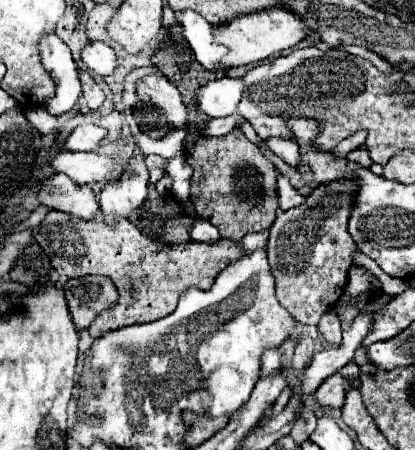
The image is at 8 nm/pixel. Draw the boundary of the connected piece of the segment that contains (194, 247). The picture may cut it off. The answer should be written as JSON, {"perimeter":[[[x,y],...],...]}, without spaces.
{"perimeter":[[[50,211],[46,219],[34,227],[34,239],[48,253],[58,275],[66,275],[70,279],[82,275],[104,275],[114,281],[120,293],[118,303],[114,309],[108,309],[96,317],[94,325],[88,327],[88,333],[94,339],[128,325],[168,317],[176,309],[178,297],[188,287],[198,287],[204,291],[210,289],[216,275],[224,267],[246,255],[242,245],[230,239],[220,239],[212,245],[192,241],[166,247],[144,237],[130,221],[118,221],[116,227],[104,225],[100,213],[96,221],[84,221],[62,211]]]}

